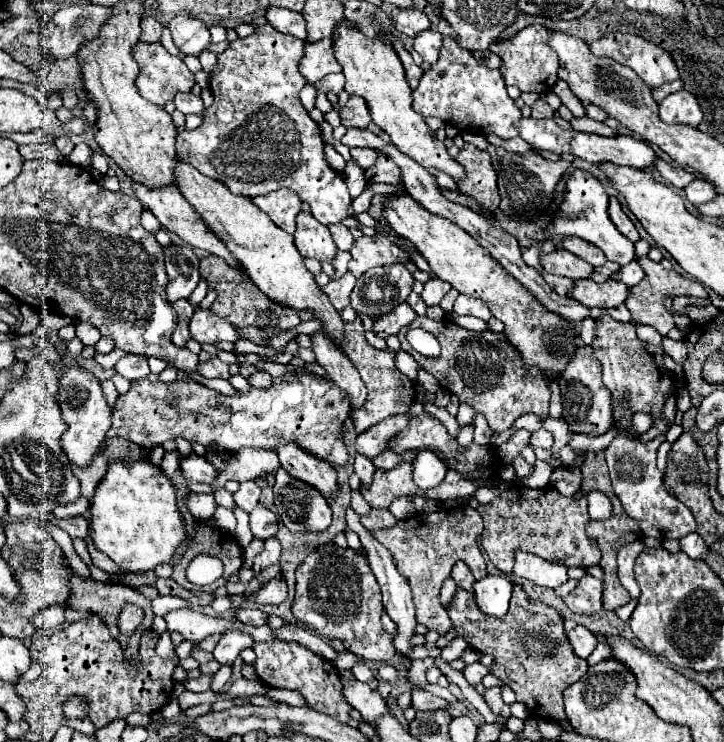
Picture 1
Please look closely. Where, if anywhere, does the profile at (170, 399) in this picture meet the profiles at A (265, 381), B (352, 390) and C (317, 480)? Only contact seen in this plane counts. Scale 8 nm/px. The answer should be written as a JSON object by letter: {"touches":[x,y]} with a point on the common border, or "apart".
{"A":{"touches":[265,387]},"B":{"touches":[341,391]},"C":{"touches":[305,450]}}

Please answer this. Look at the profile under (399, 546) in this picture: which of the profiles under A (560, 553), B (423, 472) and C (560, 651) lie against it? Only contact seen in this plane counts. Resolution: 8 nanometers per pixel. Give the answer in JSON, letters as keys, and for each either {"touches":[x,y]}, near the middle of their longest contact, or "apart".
{"A":{"touches":[482,521]},"B":"apart","C":{"touches":[448,616]}}

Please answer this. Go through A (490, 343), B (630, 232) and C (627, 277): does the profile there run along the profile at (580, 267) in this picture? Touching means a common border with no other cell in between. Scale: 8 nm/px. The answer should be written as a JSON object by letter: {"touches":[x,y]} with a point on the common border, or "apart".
{"A":"apart","B":"apart","C":"apart"}

